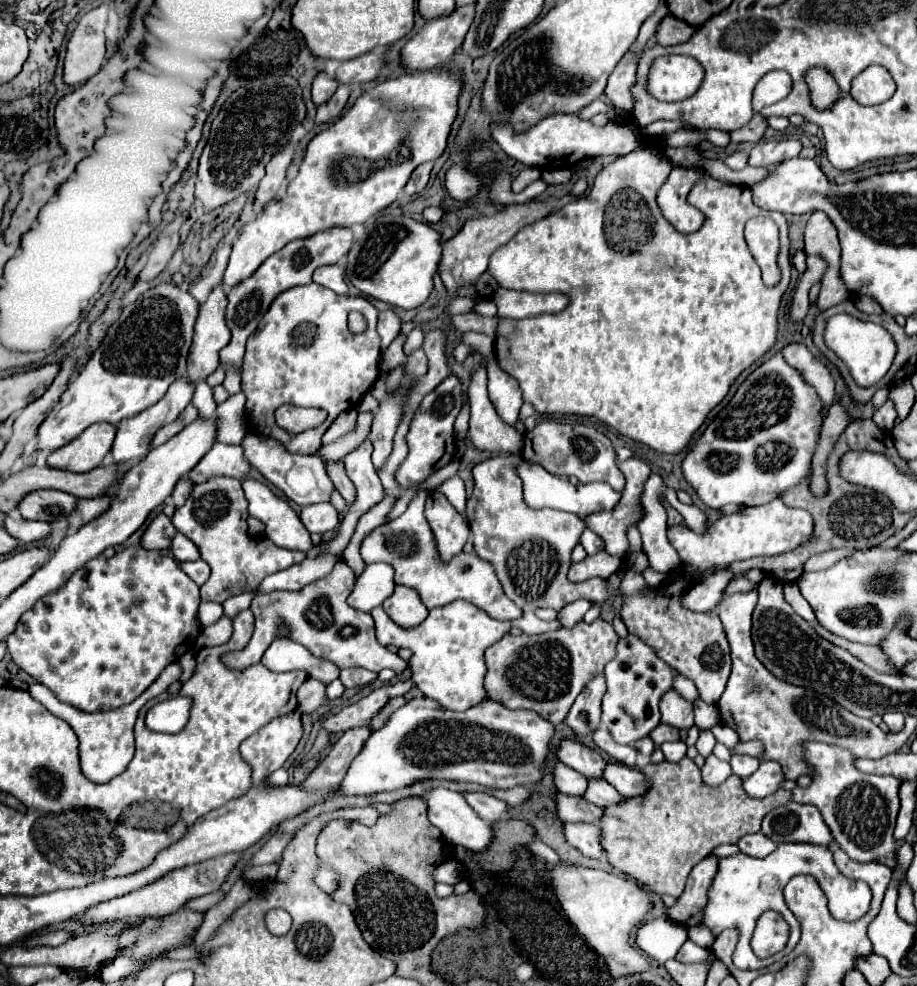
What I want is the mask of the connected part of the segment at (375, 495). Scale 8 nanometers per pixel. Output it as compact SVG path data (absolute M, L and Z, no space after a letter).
M364 440L354 452L344 456L346 474L356 488L356 502L348 508L348 512L340 524L340 530L336 532L334 540L324 548L324 552L332 552L332 554L340 556L340 552L344 552L350 542L360 516L384 498L384 488L382 488L382 482L376 474L376 468L374 468L370 456L372 456L370 440Z

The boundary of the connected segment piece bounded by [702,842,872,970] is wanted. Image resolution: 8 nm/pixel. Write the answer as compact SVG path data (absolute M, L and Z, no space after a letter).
M782 842L770 856L758 860L746 854L736 854L728 858L720 858L718 874L712 882L712 890L708 892L708 904L704 910L702 923L707 926L715 936L718 936L726 928L738 928L740 940L733 953L733 963L743 970L759 970L764 966L774 964L776 960L760 960L754 956L750 948L750 938L756 926L756 920L766 910L776 910L784 916L784 920L790 924L790 940L788 940L788 952L794 950L794 946L800 940L800 924L796 916L786 910L786 902L782 898L782 890L788 884L788 880L796 874L810 874L818 880L820 888L824 890L828 899L828 908L834 918L838 920L858 920L868 912L872 892L866 882L856 882L852 878L844 878L840 870L836 868L832 860L832 850L828 846L810 844L810 842Z

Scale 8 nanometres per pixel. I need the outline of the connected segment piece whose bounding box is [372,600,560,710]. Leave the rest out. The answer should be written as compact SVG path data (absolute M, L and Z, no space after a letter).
M456 600L436 610L430 610L422 626L414 626L412 630L396 626L384 612L384 608L374 608L372 616L376 622L378 642L384 646L392 644L400 648L410 648L414 652L414 656L410 658L412 682L422 690L424 696L436 700L448 710L468 710L472 706L478 706L482 700L488 700L488 692L484 690L484 650L498 642L512 626L520 626L526 634L540 634L560 628L558 620L538 620L532 610L524 612L520 620L500 622L465 600Z

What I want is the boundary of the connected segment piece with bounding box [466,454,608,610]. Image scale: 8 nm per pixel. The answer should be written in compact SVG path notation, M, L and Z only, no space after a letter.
M496 456L474 466L474 492L468 498L466 518L474 534L474 550L488 560L504 588L504 594L522 610L552 608L560 610L578 598L604 602L608 598L606 580L588 580L588 584L572 584L566 574L570 568L572 548L584 530L584 520L576 514L560 510L532 510L523 498L522 480L514 466L518 456Z

